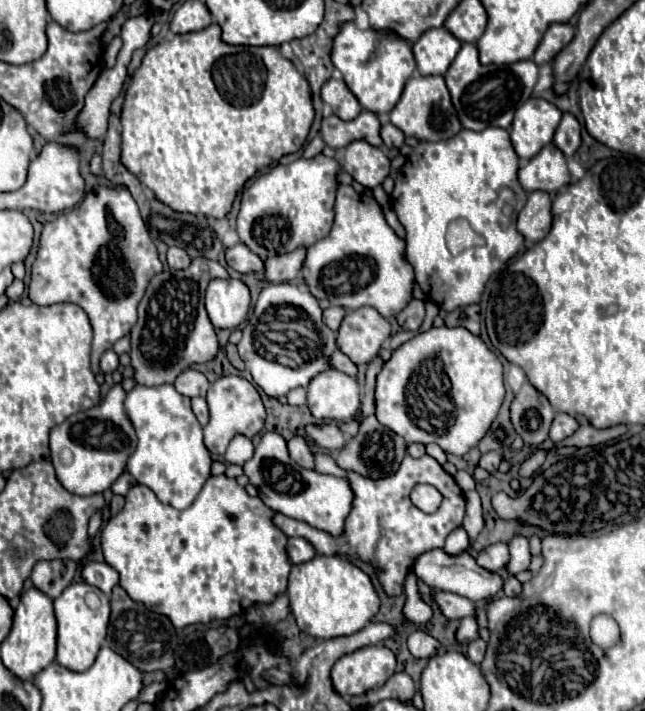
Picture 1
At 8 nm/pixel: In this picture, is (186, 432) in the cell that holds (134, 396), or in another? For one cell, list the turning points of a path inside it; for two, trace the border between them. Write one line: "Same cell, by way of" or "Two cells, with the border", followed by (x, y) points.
Same cell, by way of (146, 413)

